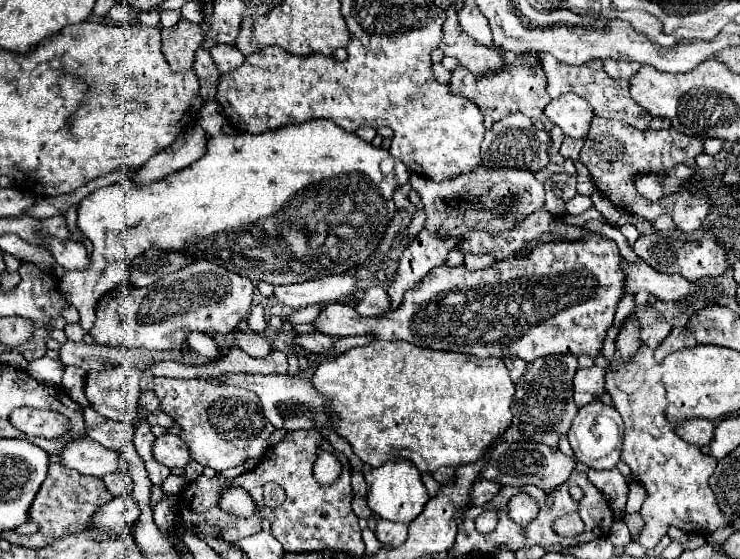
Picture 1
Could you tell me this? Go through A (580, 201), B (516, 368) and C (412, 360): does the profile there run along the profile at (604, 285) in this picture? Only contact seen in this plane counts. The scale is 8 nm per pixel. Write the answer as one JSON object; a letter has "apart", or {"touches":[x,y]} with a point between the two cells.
{"A":"apart","B":{"touches":[516,357]},"C":{"touches":[437,349]}}

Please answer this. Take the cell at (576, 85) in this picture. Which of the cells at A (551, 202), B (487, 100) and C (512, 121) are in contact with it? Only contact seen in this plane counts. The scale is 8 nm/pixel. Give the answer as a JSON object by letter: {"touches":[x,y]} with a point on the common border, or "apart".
{"A":"apart","B":{"touches":[546,82]},"C":"apart"}

